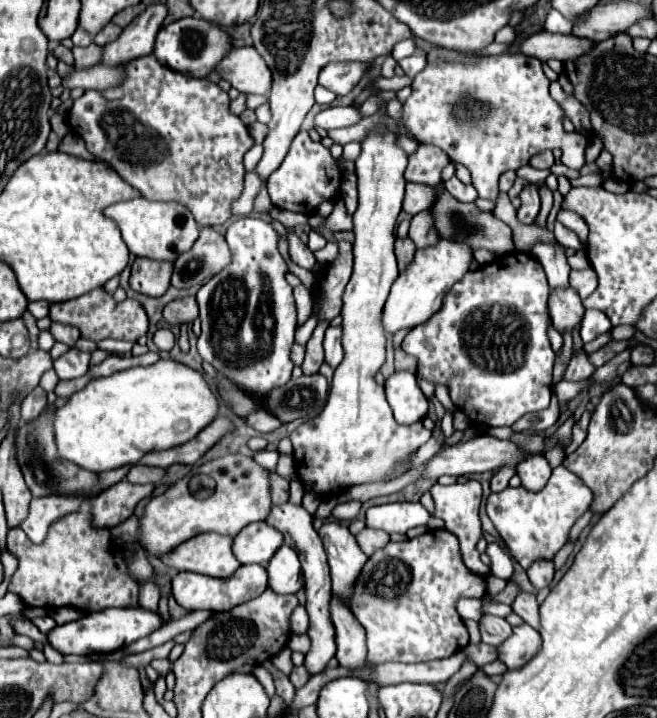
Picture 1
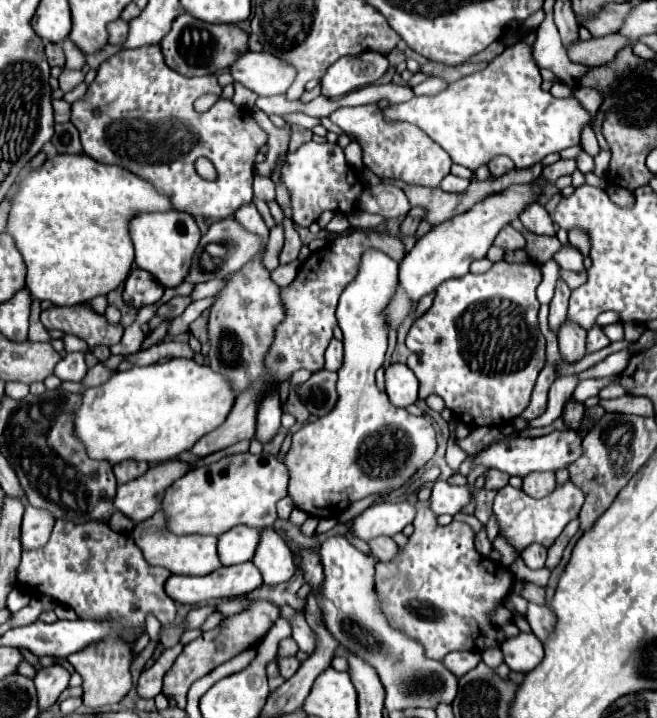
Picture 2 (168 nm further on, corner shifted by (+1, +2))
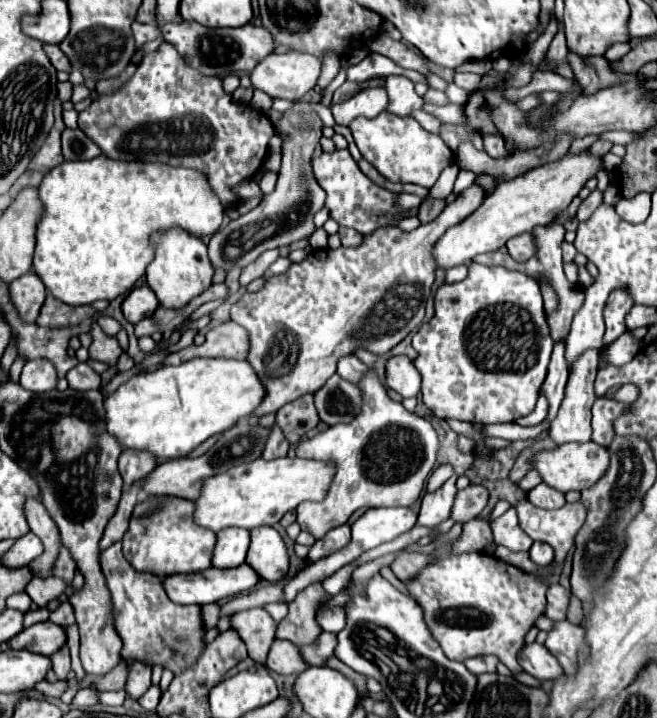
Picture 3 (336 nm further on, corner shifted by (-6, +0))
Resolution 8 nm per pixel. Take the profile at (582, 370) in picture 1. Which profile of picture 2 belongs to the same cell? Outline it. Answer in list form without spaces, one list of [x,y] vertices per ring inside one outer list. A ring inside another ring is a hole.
[[[592,327],[592,329],[588,331],[588,337],[586,337],[586,347],[588,347],[588,351],[586,351],[586,355],[596,353],[596,351],[608,347],[608,345],[610,345],[610,341],[604,337],[604,333],[602,333],[600,327]]]

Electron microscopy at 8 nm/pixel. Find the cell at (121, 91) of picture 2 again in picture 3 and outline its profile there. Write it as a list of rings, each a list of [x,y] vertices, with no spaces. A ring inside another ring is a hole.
[[[163,43],[159,51],[145,55],[137,73],[121,91],[101,95],[89,109],[79,113],[79,129],[103,149],[103,155],[111,159],[161,161],[203,171],[223,207],[239,203],[233,187],[243,179],[253,177],[263,167],[267,143],[275,135],[275,127],[263,113],[259,115],[257,109],[235,103],[233,97],[223,91],[219,77],[201,77],[201,73],[195,73],[195,69],[191,69],[169,43]]]

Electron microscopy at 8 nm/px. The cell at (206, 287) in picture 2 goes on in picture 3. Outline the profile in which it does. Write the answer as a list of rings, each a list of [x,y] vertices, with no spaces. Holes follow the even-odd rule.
[[[277,249],[263,251],[263,253],[253,261],[253,263],[249,263],[249,265],[243,269],[239,283],[241,283],[241,285],[249,285],[253,279],[261,277],[261,275],[265,273],[265,269],[267,269],[267,267],[269,267],[277,257],[279,257],[279,251],[277,251]]]

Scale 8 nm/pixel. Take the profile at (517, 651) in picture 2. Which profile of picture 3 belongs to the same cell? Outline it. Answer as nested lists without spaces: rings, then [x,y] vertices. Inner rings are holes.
[[[533,643],[533,645],[525,645],[519,653],[519,665],[523,667],[525,673],[545,681],[555,681],[563,675],[563,667],[559,665],[559,661],[555,661],[555,657],[549,653],[549,649],[545,645]]]

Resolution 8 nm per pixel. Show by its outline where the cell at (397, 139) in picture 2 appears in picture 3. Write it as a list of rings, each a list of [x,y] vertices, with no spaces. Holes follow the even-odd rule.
[[[381,113],[375,119],[359,117],[351,125],[353,139],[361,155],[389,181],[393,183],[415,183],[423,187],[433,187],[439,173],[453,161],[451,149],[445,141],[429,131],[425,131],[413,117],[397,117],[391,113]]]

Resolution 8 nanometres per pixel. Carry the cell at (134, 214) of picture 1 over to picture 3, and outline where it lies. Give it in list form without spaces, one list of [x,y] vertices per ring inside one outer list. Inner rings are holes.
[[[169,229],[165,233],[157,233],[155,241],[155,259],[147,267],[147,285],[159,299],[159,305],[165,309],[183,309],[191,303],[191,299],[199,297],[205,289],[211,287],[215,269],[207,257],[207,245],[185,233],[183,229]]]

